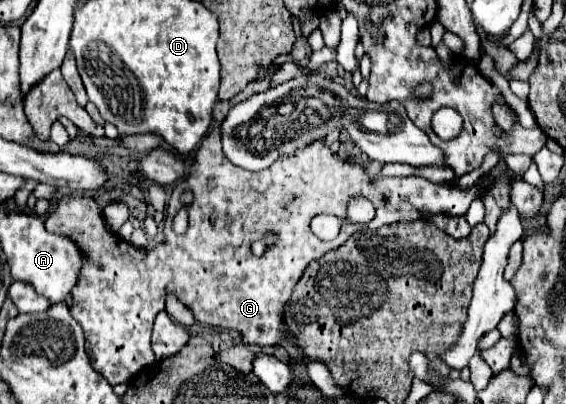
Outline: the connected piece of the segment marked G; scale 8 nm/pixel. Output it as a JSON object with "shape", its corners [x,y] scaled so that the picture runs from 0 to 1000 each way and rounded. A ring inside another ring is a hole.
{"shape":[[[378,317],[375,332],[364,332],[364,337],[357,342],[353,366],[350,366],[350,376],[346,376],[346,401],[343,401],[343,411],[339,411],[339,421],[336,421],[336,436],[325,441],[325,446],[318,446],[318,450],[307,460],[307,470],[304,470],[304,485],[300,485],[300,500],[297,500],[297,515],[293,515],[293,545],[290,545],[290,599],[283,599],[272,619],[240,614],[240,609],[219,599],[208,579],[201,579],[201,574],[187,559],[184,535],[180,535],[180,520],[177,520],[173,500],[170,500],[163,485],[110,485],[110,490],[99,500],[95,520],[78,540],[78,554],[85,559],[85,569],[99,569],[102,579],[120,579],[120,589],[127,589],[127,594],[148,619],[152,649],[148,649],[148,668],[145,668],[145,678],[141,678],[141,698],[134,703],[134,718],[127,718],[127,757],[124,757],[124,772],[127,772],[127,782],[131,782],[131,787],[145,802],[145,812],[148,812],[148,832],[152,832],[152,871],[155,871],[155,886],[159,886],[159,896],[163,896],[163,911],[166,911],[170,921],[177,921],[194,950],[216,950],[216,946],[233,941],[233,931],[244,926],[251,911],[272,901],[272,871],[269,871],[269,861],[265,861],[269,802],[272,802],[276,777],[279,777],[283,767],[290,767],[290,757],[293,757],[293,733],[297,733],[297,728],[311,728],[311,733],[318,738],[318,748],[339,767],[346,797],[357,797],[357,802],[378,802],[378,807],[392,807],[392,812],[420,812],[420,817],[428,822],[431,847],[438,847],[438,851],[459,851],[459,856],[481,856],[481,851],[491,851],[491,847],[498,842],[498,822],[502,822],[502,807],[498,807],[502,752],[509,748],[509,738],[512,738],[512,728],[516,728],[516,713],[519,713],[523,698],[530,693],[537,663],[541,663],[551,644],[572,634],[572,629],[583,624],[583,619],[594,619],[594,614],[604,609],[604,604],[615,594],[615,584],[625,579],[625,574],[668,569],[671,559],[682,559],[682,554],[693,554],[693,550],[707,550],[707,545],[728,550],[728,545],[746,540],[749,530],[799,530],[799,535],[816,535],[816,530],[827,520],[834,490],[845,490],[845,485],[848,485],[848,470],[841,470],[841,455],[837,455],[827,475],[816,475],[809,460],[792,465],[792,460],[784,460],[784,455],[767,455],[767,450],[760,450],[760,446],[753,446],[753,441],[739,441],[739,436],[678,441],[678,446],[661,450],[657,441],[647,436],[647,426],[643,426],[636,411],[618,406],[618,401],[608,401],[608,396],[601,396],[594,381],[587,381],[583,366],[572,361],[572,347],[562,347],[562,351],[548,356],[544,366],[527,371],[519,386],[495,386],[477,416],[470,416],[470,421],[463,421],[463,426],[438,426],[438,421],[431,421],[431,416],[413,411],[413,406],[396,386],[392,361],[389,361],[389,322]],[[325,475],[339,475],[343,495],[339,495],[339,500],[332,505],[332,515],[329,515],[329,525],[332,525],[332,545],[336,545],[332,574],[329,574],[325,584],[314,584],[314,579],[307,579],[300,550],[304,550],[304,535],[322,515],[322,495],[318,495],[318,490],[322,490]],[[622,485],[643,485],[643,490],[654,490],[654,495],[661,500],[661,510],[664,510],[664,535],[661,535],[654,550],[647,550],[647,554],[625,554],[625,550],[611,545],[611,520],[615,520],[615,500],[618,500]],[[558,530],[590,530],[590,535],[597,535],[597,540],[604,545],[601,584],[590,589],[590,594],[583,594],[583,599],[572,599],[572,594],[565,594],[562,584],[555,584],[555,574],[548,569],[548,545],[551,545]],[[477,574],[488,584],[488,599],[484,599],[481,609],[473,609],[470,624],[466,624],[463,634],[452,639],[452,634],[445,629],[445,619],[442,619],[442,604],[445,604],[449,594],[463,594],[463,589],[470,589]]]}

